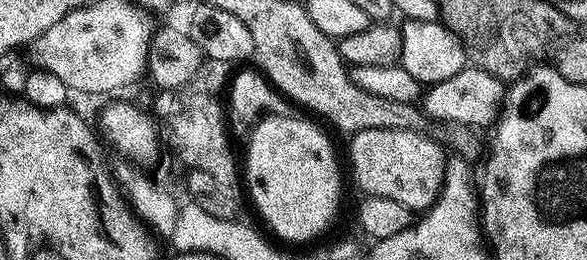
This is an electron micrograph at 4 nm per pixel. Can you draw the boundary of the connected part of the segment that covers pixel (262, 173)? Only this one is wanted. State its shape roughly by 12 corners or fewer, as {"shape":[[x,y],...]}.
{"shape":[[297,115],[250,130],[245,189],[283,241],[339,209],[331,141]]}

